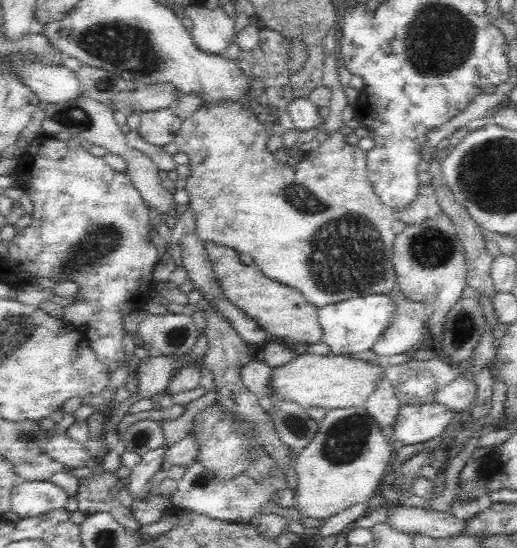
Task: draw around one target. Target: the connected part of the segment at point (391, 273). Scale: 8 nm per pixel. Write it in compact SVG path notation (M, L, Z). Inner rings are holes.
M326 55L324 59L324 84L330 87L332 95L328 104L329 116L326 118L323 125L325 133L328 133L326 141L319 143L319 148L312 151L309 156L299 160L295 160L287 165L278 163L274 157L274 153L268 150L267 141L275 133L269 127L264 127L255 119L255 115L241 109L240 105L235 103L212 103L208 107L200 107L194 113L191 113L182 123L179 135L174 141L179 146L180 152L186 154L189 158L187 166L192 172L186 179L187 185L184 190L188 192L190 199L188 208L192 209L196 215L196 235L198 239L205 242L212 242L216 245L231 247L234 251L247 253L254 259L255 266L259 269L260 274L272 282L282 283L284 286L292 287L292 289L300 291L300 294L308 303L317 308L336 303L340 300L352 299L354 296L374 295L377 292L394 291L396 285L396 273L393 268L393 245L396 234L392 227L396 221L395 211L390 207L383 205L377 194L373 191L372 186L368 182L366 170L366 152L359 149L357 146L344 141L345 128L342 125L342 111L347 104L353 99L351 93L342 85L338 78L338 66L336 55Z

